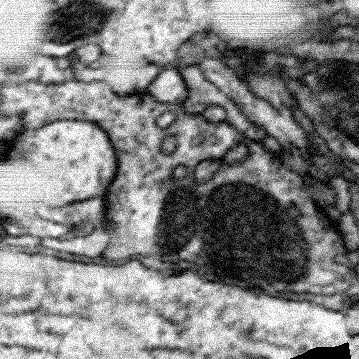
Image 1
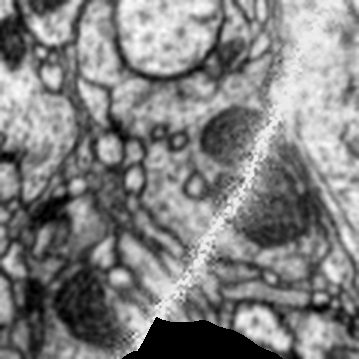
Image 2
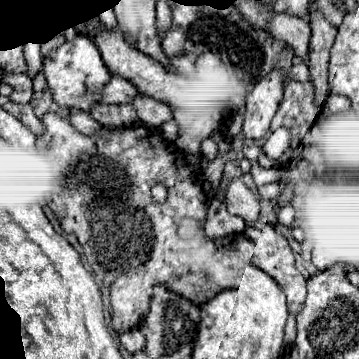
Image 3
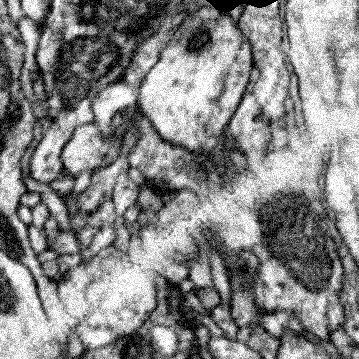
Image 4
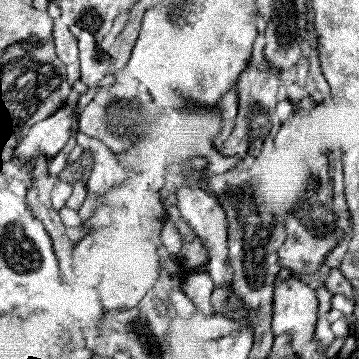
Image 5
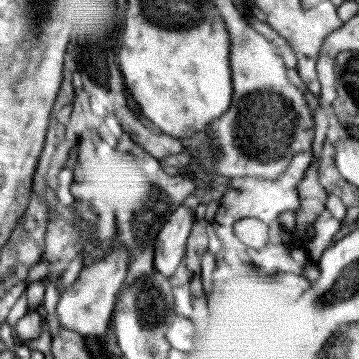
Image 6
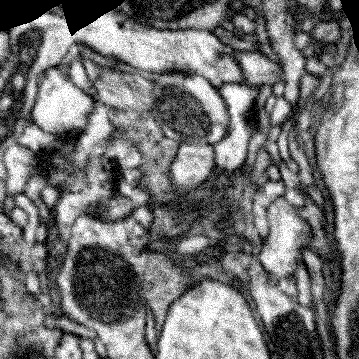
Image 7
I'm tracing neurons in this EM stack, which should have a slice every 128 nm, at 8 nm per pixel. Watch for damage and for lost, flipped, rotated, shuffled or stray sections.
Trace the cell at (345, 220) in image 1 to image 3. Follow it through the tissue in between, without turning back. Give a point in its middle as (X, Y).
(113, 114)

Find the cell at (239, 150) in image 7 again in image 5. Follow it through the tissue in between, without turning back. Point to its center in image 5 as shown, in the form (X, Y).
(296, 307)

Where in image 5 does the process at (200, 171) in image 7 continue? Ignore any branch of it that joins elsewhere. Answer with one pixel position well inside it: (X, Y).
(203, 213)

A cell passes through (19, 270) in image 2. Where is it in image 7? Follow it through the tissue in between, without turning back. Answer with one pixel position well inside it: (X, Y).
(60, 108)

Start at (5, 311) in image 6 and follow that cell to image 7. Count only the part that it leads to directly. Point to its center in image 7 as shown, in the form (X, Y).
(308, 83)

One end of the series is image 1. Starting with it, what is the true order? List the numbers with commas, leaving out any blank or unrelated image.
1, 2, 3, 4, 5, 6, 7

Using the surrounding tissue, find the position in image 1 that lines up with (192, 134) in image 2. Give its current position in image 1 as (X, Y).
(178, 177)

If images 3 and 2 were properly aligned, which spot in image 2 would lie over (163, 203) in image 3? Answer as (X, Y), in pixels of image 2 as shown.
(196, 173)

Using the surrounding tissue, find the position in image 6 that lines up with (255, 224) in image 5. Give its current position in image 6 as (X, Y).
(145, 227)

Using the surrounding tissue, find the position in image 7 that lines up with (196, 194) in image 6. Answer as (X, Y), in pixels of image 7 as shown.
(156, 232)

